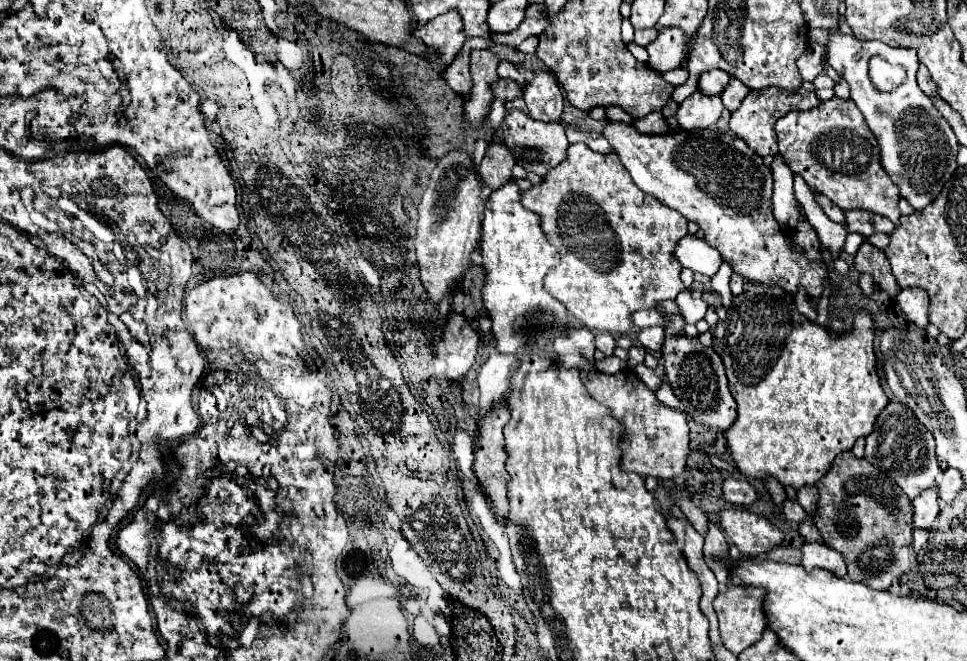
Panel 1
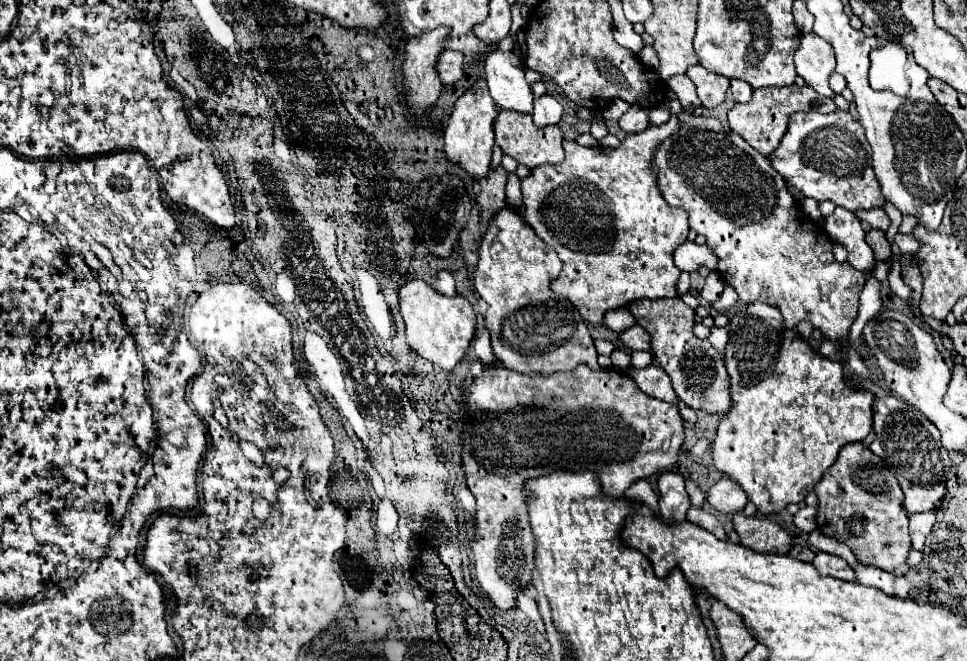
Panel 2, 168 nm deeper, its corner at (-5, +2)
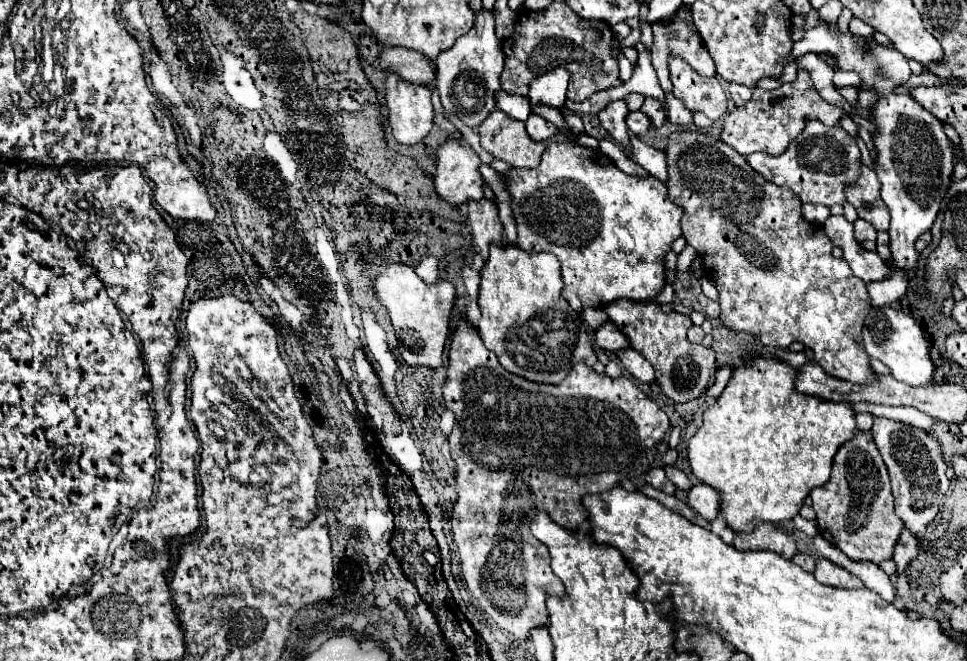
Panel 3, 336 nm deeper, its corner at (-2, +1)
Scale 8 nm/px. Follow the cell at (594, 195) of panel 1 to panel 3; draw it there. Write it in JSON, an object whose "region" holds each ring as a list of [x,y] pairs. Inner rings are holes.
{"region":[[[572,140],[568,142],[548,142],[548,148],[542,156],[542,162],[538,164],[538,168],[534,170],[528,170],[528,168],[510,168],[508,172],[502,172],[502,182],[512,198],[510,202],[510,208],[512,208],[512,216],[514,216],[514,222],[516,222],[516,228],[518,228],[518,246],[526,252],[550,252],[554,254],[558,260],[560,260],[560,266],[562,266],[562,280],[564,280],[564,288],[562,288],[562,296],[564,300],[576,310],[576,312],[582,312],[582,308],[586,306],[592,306],[592,308],[604,308],[606,304],[618,300],[618,298],[626,298],[626,300],[650,300],[654,298],[666,284],[666,278],[664,278],[664,254],[670,252],[670,244],[682,234],[680,230],[680,218],[682,218],[682,208],[678,208],[676,204],[670,202],[668,198],[668,190],[666,186],[654,178],[654,176],[648,176],[648,178],[638,178],[638,176],[628,176],[624,172],[620,172],[606,156],[602,156],[598,150],[592,150],[592,148],[584,148]],[[596,158],[602,158],[602,164],[596,162]]]}

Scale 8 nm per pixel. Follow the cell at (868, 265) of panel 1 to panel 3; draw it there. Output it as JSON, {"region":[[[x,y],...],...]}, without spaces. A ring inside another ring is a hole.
{"region":[[[856,220],[854,222],[854,236],[860,242],[862,248],[866,250],[876,250],[876,230],[872,224],[864,222],[864,220]]]}

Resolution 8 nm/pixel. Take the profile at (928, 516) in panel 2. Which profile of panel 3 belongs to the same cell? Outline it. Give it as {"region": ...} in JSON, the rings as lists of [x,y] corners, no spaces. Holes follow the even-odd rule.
{"region":[[[902,530],[898,542],[896,542],[896,548],[894,548],[894,554],[892,554],[892,560],[896,564],[896,574],[904,572],[906,566],[910,564],[912,558],[916,558],[918,554],[918,540],[914,536],[910,536],[910,532]]]}

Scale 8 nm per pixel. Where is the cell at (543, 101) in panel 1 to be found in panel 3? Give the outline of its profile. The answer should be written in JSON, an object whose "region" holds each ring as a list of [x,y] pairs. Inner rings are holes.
{"region":[[[532,112],[530,118],[526,120],[526,132],[528,132],[528,136],[532,140],[542,142],[542,140],[550,140],[550,136],[554,136],[558,130],[556,130],[554,124],[550,124],[548,120],[544,120],[542,116]]]}

